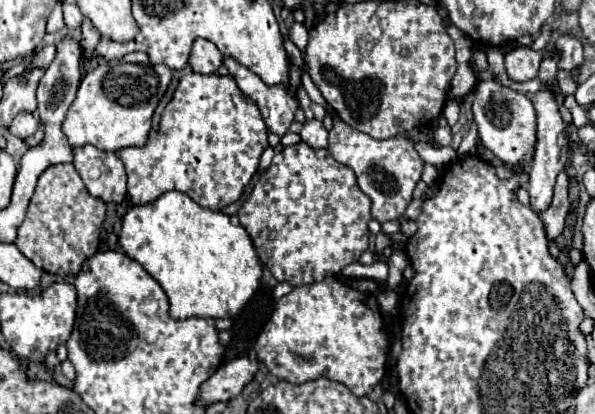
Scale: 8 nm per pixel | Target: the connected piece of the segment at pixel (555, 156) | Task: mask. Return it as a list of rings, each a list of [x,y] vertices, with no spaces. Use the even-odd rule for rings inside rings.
[[[556,54],[556,58],[544,58],[544,62],[540,62],[540,74],[538,80],[542,82],[542,90],[534,92],[530,98],[534,102],[536,108],[536,116],[538,116],[538,144],[536,144],[536,152],[534,152],[534,160],[530,166],[530,180],[526,184],[528,194],[530,194],[530,206],[534,212],[544,212],[548,210],[550,202],[552,202],[552,194],[554,194],[554,184],[556,184],[556,176],[558,172],[566,166],[568,162],[568,136],[566,136],[566,122],[560,116],[558,110],[558,100],[556,100],[556,92],[548,88],[548,84],[558,84],[556,82],[556,74],[558,74],[558,62],[560,56]]]

